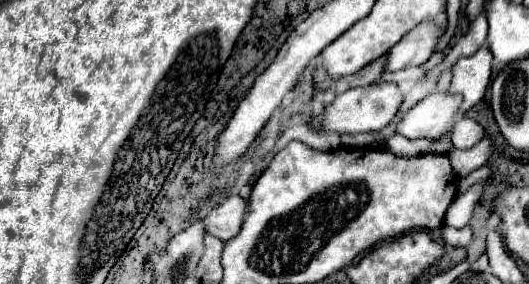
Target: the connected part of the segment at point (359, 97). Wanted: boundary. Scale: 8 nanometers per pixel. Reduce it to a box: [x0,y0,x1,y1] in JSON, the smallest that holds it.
[312,81,404,133]

